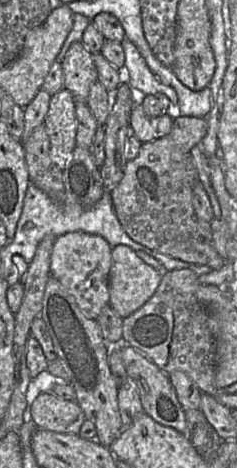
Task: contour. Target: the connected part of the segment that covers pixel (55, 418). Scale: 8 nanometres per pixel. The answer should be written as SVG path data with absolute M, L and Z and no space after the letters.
M40 393L30 406L29 417L38 428L78 435L86 420L76 401L62 399L55 393Z

